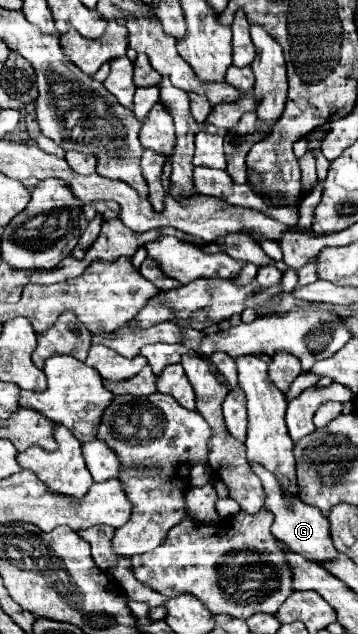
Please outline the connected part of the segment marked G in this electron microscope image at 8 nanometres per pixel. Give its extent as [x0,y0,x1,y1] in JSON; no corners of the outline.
[248,460,336,562]

